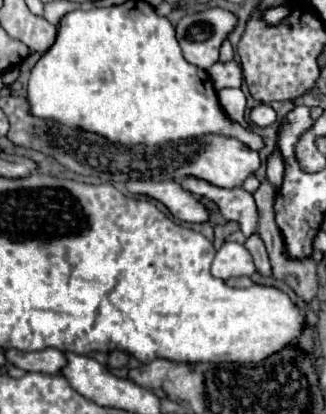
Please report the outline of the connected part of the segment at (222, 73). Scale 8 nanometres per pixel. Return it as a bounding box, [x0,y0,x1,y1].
[208,59,242,91]

